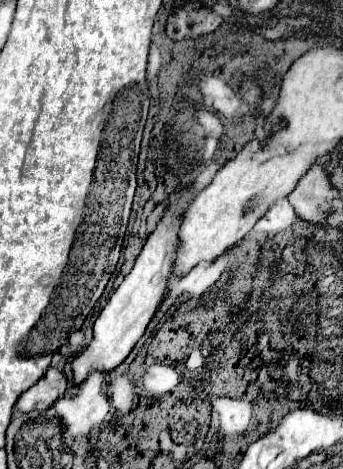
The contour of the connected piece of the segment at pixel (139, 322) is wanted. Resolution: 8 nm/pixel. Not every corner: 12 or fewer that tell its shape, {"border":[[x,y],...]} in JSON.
{"border":[[183,193],[171,197],[133,271],[71,363],[71,383],[115,369],[171,277]]}

